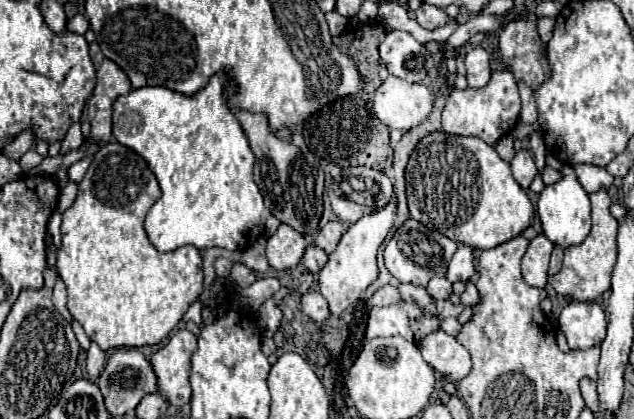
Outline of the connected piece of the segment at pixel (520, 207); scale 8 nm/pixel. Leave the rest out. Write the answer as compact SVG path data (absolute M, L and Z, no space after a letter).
M446 132L428 134L416 144L414 152L410 154L404 176L406 176L406 198L412 218L428 228L432 228L434 222L434 228L440 234L446 234L450 240L468 244L478 250L488 250L508 242L510 238L522 234L534 218L534 206L528 194L512 178L510 166L498 156L494 146L474 136L454 136Z

